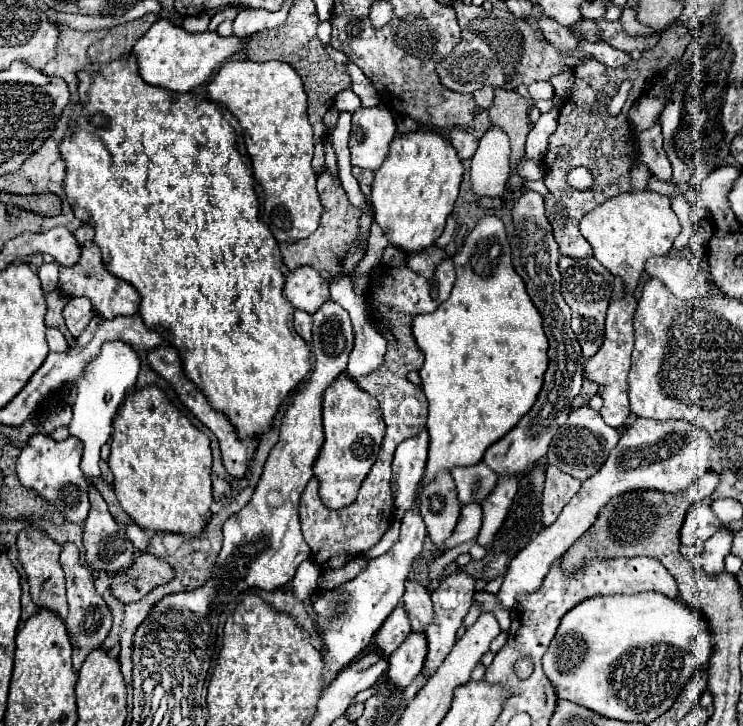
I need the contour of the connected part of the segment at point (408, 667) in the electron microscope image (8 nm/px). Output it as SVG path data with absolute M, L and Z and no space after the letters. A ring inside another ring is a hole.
M410 632L402 646L392 652L388 658L388 680L404 688L408 686L416 674L422 670L422 662L426 660L426 636L424 632Z

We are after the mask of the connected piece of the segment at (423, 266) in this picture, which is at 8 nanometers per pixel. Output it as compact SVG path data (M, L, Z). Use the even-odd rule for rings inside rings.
M430 246L430 250L422 250L420 254L410 254L408 268L412 268L414 272L418 272L420 276L424 276L426 280L433 283L434 270L436 270L438 262L444 260L444 258L446 258L444 248Z

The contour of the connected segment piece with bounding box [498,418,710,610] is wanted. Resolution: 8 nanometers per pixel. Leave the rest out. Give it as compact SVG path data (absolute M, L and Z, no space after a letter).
M636 418L634 426L626 430L610 452L604 466L582 484L570 504L560 512L552 526L546 526L512 562L508 574L504 576L504 584L498 592L504 608L512 608L516 604L516 596L532 594L546 576L552 560L562 556L596 520L598 510L608 504L610 498L624 494L628 490L660 490L660 492L678 492L690 486L696 478L700 478L708 464L710 438L704 430L690 426L686 420L668 420L668 422L652 422L644 418Z

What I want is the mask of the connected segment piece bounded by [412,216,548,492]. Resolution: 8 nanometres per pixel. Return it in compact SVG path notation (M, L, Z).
M484 216L466 238L460 252L454 254L456 282L450 298L426 316L416 316L412 332L426 360L420 370L422 390L428 398L428 422L430 452L426 464L426 476L420 482L418 492L430 482L438 470L450 470L454 466L470 466L482 462L486 448L498 438L508 434L518 420L534 406L546 366L548 366L548 342L542 330L542 318L526 294L522 278L514 272L510 262L510 244L502 220L496 216Z

